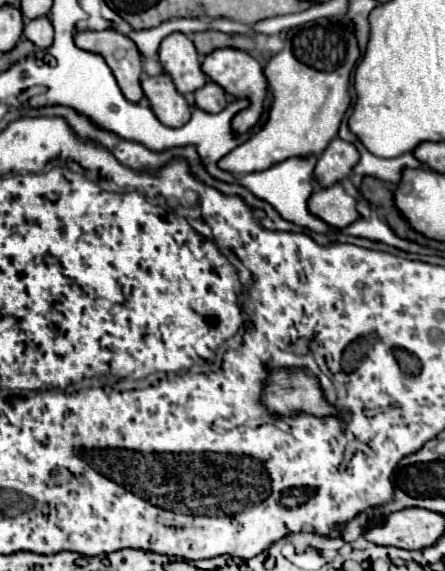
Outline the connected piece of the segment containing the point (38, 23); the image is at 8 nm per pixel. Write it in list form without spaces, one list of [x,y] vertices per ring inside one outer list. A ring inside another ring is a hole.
[[[47,16],[27,20],[25,28],[23,28],[23,36],[27,40],[31,40],[35,46],[39,46],[41,50],[45,50],[45,48],[49,48],[53,44],[53,26],[51,26]]]

